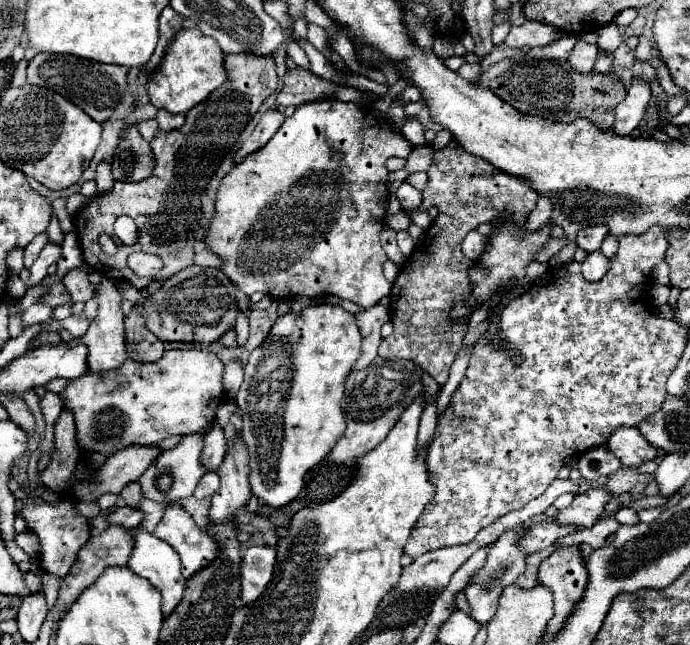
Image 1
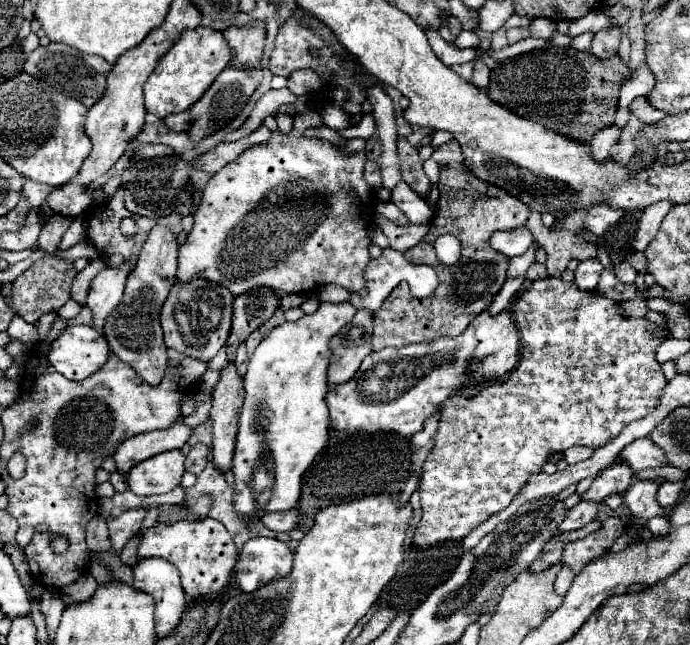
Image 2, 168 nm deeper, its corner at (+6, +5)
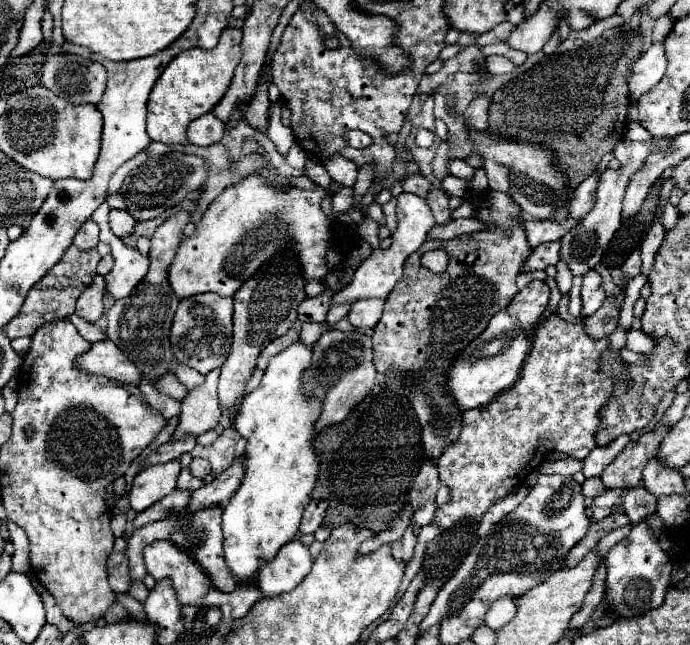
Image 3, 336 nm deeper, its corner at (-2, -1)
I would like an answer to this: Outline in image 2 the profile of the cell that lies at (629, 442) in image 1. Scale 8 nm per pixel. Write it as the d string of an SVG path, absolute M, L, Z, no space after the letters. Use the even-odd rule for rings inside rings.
M640 438L634 444L628 444L620 458L624 458L634 472L646 470L646 468L658 468L668 466L668 458L664 456L664 450L658 448L650 438Z

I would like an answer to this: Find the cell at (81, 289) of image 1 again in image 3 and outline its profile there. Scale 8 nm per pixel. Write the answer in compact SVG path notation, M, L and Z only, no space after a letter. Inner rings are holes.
M96 276L80 294L78 304L76 304L76 314L86 318L88 322L96 322L104 310L102 296L104 296L104 278Z

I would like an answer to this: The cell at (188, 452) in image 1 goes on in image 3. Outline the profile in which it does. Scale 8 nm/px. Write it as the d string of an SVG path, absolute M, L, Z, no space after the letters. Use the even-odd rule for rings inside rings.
M180 460L154 464L136 474L130 488L130 504L136 512L156 504L176 490L176 480L182 472Z

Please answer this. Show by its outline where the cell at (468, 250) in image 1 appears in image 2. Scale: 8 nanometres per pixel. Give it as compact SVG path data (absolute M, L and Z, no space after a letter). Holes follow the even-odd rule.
M520 226L512 232L496 232L492 234L492 240L490 240L492 248L496 248L498 252L510 258L524 254L532 242L534 242L534 236L528 230L528 226Z

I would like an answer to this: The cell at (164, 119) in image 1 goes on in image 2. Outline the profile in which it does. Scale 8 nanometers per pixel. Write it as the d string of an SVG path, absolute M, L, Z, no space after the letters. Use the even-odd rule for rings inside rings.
M186 110L186 112L180 112L180 114L168 116L168 118L164 120L164 124L166 124L170 130L174 130L174 132L188 132L188 128L190 128L190 124L192 124L192 116L190 116L190 112Z

